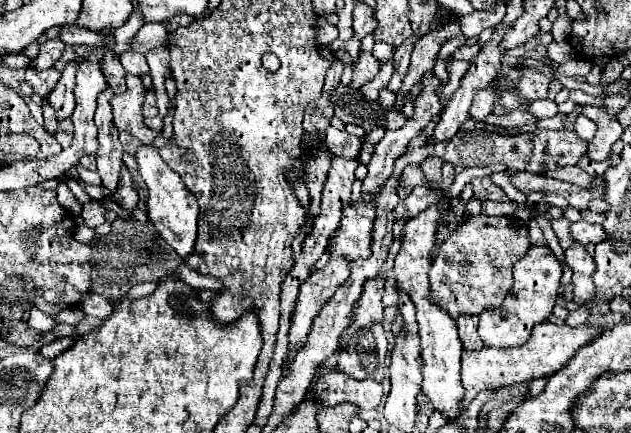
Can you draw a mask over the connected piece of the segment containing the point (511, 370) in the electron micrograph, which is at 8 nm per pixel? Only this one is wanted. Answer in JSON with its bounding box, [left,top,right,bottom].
[462,321,600,407]

